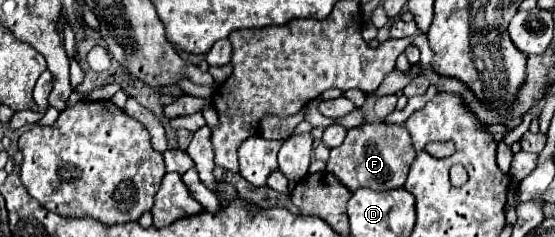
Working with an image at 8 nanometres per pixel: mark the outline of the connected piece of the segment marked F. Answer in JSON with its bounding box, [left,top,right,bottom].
[326,122,416,192]

